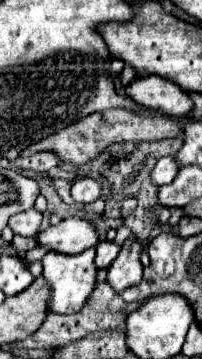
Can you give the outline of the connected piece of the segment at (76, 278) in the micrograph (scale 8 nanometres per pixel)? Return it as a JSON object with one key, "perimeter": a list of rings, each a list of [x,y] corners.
{"perimeter":[[[89,248],[81,254],[61,254],[61,252],[47,252],[43,258],[43,276],[53,288],[53,298],[49,302],[49,310],[57,314],[75,314],[79,312],[97,284],[97,266],[95,266],[95,248]]]}

